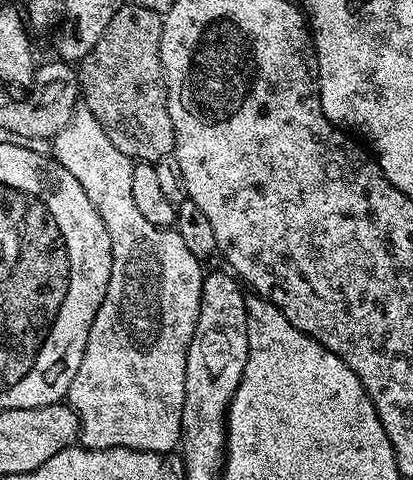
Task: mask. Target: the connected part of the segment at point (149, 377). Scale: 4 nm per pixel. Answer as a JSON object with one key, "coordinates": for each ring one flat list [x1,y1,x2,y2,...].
{"coordinates":[[78,109,72,114,70,125,62,129,54,140,54,157,70,173,74,173,74,181,82,185,86,197,90,197,90,205,98,209,98,217,102,217,102,225,106,225,106,233,110,233,110,245,112,246,112,268,110,269,110,285,106,289,106,297,94,317,94,325,90,325,90,337,86,341,86,353,82,353,82,365,78,365,78,373,74,373,74,381,70,381,70,389,66,396,69,407,74,408,76,416,80,419,79,442,88,447,91,451,101,451,102,449,123,449,125,451,151,451,154,455,172,453,181,446,182,443,182,409,186,401,186,357,190,349,190,341,194,337,194,329,198,325,198,313,200,312,200,302,202,301,202,285,206,274,202,269,201,260,186,249,182,237,178,237,175,229,165,229,158,225,150,225,146,217,142,217,142,212,138,209,138,204,134,202,132,188,132,164,133,160,126,157,126,153,118,153,114,146,114,141,106,133,104,126,92,116,87,109]]}

